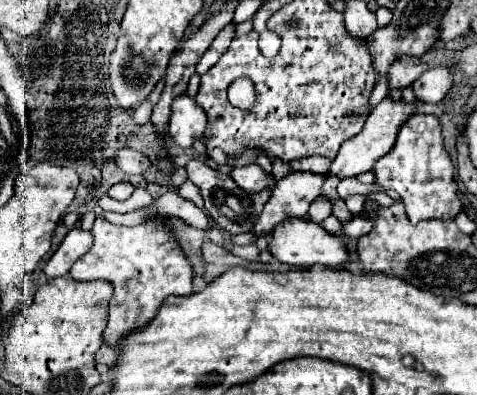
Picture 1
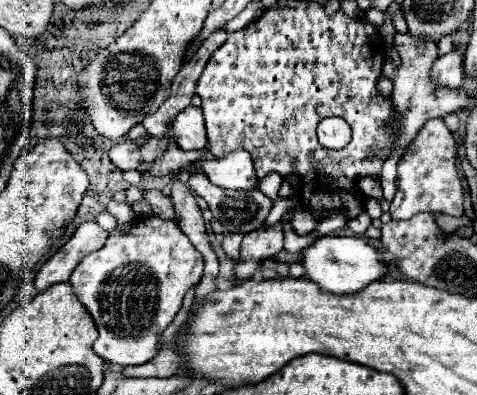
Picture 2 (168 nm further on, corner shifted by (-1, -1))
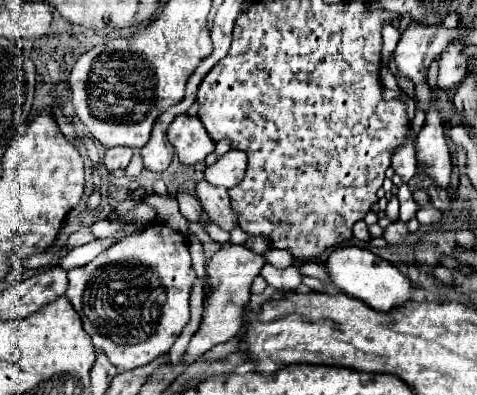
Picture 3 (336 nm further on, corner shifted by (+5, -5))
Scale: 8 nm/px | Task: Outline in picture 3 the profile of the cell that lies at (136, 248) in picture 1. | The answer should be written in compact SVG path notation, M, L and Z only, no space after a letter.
M156 222L150 224L144 232L116 242L98 254L88 266L70 270L66 296L80 314L84 330L90 334L94 348L104 350L118 372L124 372L150 364L154 358L168 354L170 346L176 342L182 328L190 320L190 290L194 278L196 272L190 264L186 236L166 224Z

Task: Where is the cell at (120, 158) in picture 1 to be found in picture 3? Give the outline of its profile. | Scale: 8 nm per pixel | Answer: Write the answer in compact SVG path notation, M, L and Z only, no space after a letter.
M116 146L116 148L110 148L104 152L104 166L112 172L112 170L118 170L118 168L126 168L128 162L132 160L132 148L124 148L124 146Z

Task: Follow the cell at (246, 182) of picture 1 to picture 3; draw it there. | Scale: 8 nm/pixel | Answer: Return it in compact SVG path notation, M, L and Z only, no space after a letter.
M230 150L216 164L206 166L204 178L212 186L232 188L242 182L242 176L246 174L246 164L248 164L248 160L242 150Z

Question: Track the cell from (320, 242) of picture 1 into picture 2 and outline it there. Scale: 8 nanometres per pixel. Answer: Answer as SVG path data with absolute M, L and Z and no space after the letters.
M320 236L302 250L302 266L306 276L324 292L356 292L384 276L384 260L370 244L358 236Z

